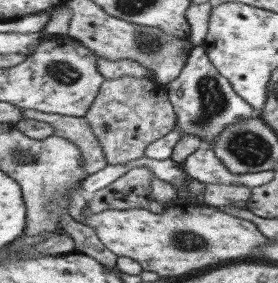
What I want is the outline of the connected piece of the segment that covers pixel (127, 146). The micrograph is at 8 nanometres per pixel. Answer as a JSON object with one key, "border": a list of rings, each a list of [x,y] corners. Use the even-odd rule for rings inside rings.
{"border":[[[133,76],[104,79],[83,117],[103,149],[107,165],[139,159],[149,143],[173,130],[176,120],[171,103],[167,100],[166,86]]]}

